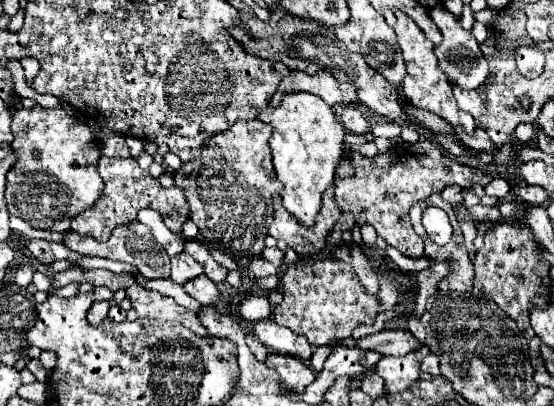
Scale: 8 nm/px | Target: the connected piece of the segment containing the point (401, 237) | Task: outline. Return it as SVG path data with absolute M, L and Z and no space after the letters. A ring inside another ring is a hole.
M421 134L417 144L401 142L377 156L361 156L359 152L347 152L349 162L353 166L353 176L339 178L335 182L335 202L343 212L351 212L355 216L355 226L371 224L377 234L393 248L403 252L405 256L419 258L423 256L423 238L415 234L409 222L409 208L429 198L431 194L439 194L445 186L457 184L463 188L471 188L479 184L477 168L465 166L449 158L431 136Z

